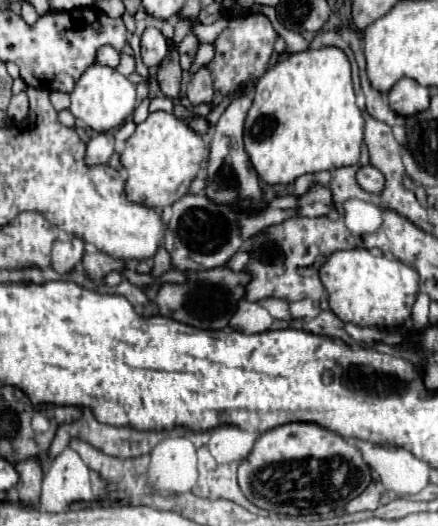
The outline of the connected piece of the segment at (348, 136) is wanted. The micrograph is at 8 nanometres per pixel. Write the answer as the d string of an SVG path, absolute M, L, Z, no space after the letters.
M328 46L320 50L306 50L300 54L292 54L290 58L266 70L266 74L256 84L254 102L246 116L244 146L262 182L292 184L296 178L308 172L322 172L358 164L362 132L364 132L364 118L356 106L350 62L340 48Z

